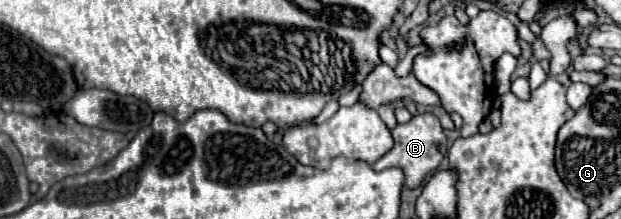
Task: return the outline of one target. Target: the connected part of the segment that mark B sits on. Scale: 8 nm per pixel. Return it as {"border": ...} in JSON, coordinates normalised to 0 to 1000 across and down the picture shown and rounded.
{"border":[[[675,516],[659,562],[639,571],[630,607],[636,635],[636,671],[630,689],[623,689],[607,744],[601,744],[601,772],[639,763],[652,790],[652,854],[671,863],[688,799],[700,790],[707,772],[713,708],[720,699],[720,626],[713,607],[713,580],[700,525]]]}

